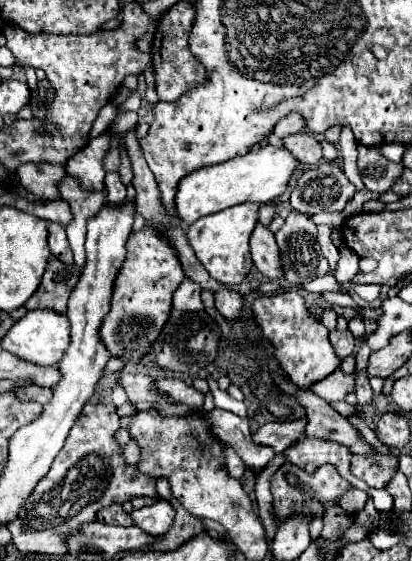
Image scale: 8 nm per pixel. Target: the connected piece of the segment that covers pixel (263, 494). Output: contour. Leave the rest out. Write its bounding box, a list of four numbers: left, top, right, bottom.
[255,454,284,542]

